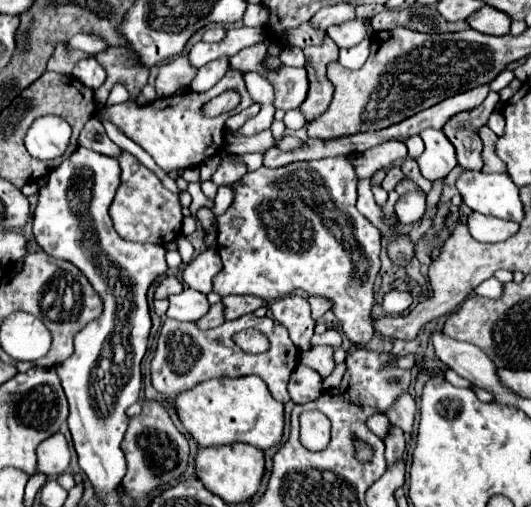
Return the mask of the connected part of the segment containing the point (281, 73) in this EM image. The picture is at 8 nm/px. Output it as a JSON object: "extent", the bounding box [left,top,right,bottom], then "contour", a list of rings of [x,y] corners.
{"extent":[266,66,308,110],"contour":[[[282,66],[278,72],[266,76],[274,86],[274,108],[290,110],[298,108],[304,102],[308,92],[308,78],[304,68]]]}

